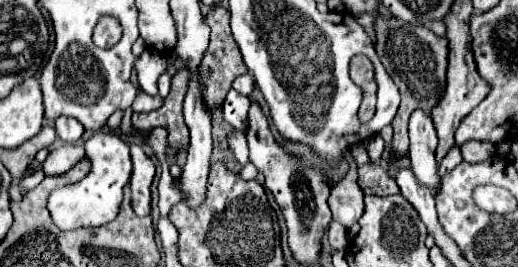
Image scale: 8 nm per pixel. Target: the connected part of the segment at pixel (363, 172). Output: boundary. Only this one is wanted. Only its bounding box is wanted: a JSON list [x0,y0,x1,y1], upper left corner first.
[358,164,400,196]

